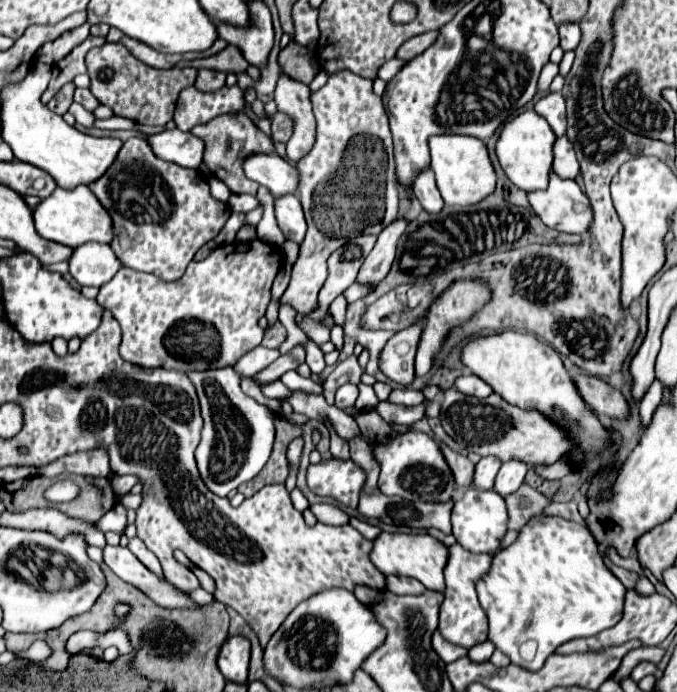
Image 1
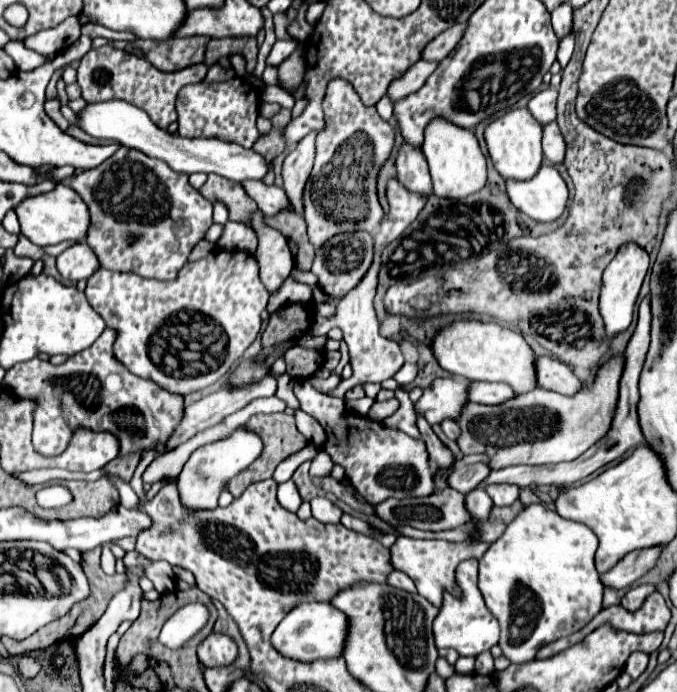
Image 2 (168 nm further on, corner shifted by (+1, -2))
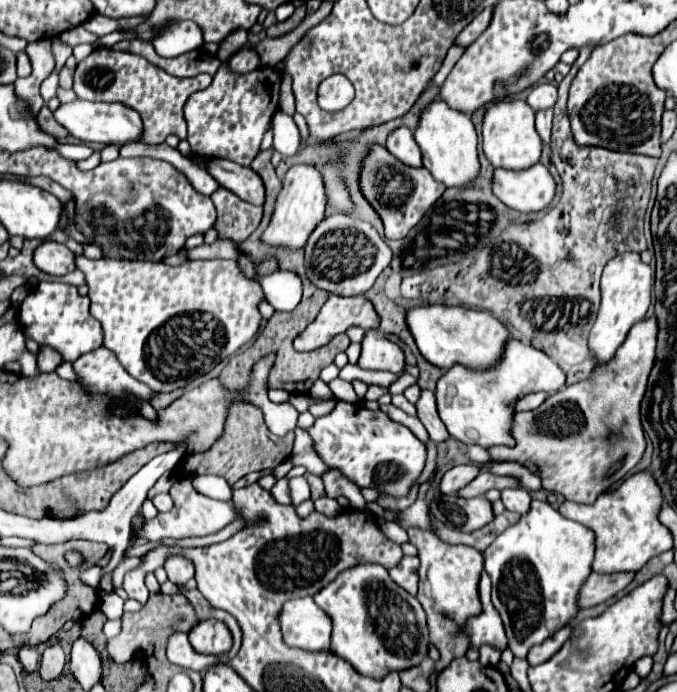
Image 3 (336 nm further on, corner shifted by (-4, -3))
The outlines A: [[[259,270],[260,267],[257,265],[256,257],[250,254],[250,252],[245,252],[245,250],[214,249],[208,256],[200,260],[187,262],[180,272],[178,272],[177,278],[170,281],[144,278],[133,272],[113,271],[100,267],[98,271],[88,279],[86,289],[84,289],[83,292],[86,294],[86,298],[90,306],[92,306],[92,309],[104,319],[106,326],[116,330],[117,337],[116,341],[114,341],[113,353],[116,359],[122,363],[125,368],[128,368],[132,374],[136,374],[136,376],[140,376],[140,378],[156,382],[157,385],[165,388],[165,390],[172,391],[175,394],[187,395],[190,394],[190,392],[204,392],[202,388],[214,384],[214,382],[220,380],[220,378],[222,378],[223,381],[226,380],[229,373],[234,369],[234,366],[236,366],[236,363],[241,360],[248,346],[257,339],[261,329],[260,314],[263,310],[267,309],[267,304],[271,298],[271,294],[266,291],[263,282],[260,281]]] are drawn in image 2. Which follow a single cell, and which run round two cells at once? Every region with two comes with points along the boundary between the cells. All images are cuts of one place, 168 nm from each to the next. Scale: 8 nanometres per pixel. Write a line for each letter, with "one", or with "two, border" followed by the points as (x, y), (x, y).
A: one

